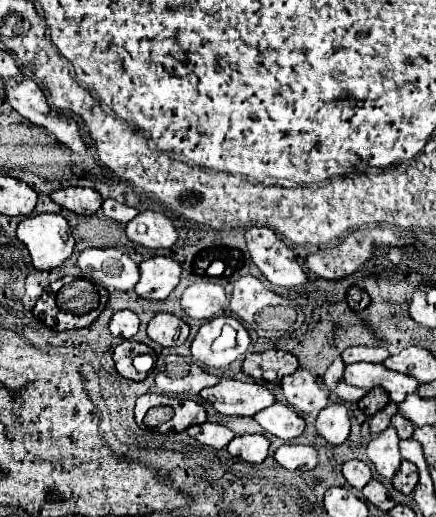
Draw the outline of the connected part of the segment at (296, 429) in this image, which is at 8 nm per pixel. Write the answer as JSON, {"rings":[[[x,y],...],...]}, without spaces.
{"rings":[[[276,402],[276,404],[260,410],[260,414],[256,414],[254,420],[266,432],[270,432],[270,434],[274,434],[276,438],[282,438],[282,440],[292,440],[292,438],[300,436],[306,428],[304,418],[282,402]]]}

